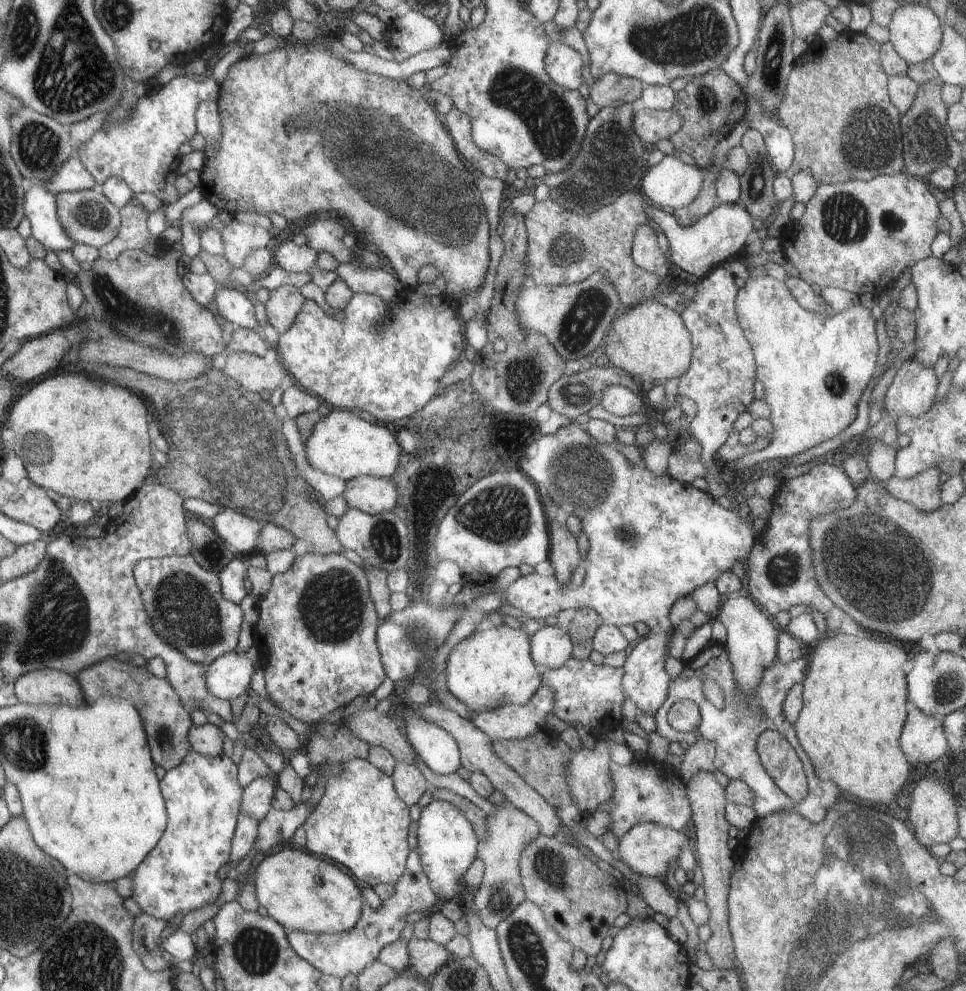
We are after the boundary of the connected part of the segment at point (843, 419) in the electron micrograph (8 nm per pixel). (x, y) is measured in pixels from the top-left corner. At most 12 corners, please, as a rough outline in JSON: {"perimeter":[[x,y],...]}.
{"perimeter":[[749,277],[735,305],[775,435],[734,474],[854,422],[878,330],[786,283]]}

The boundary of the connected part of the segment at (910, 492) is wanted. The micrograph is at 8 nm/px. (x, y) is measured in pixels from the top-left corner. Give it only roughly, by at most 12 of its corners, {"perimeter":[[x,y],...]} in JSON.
{"perimeter":[[938,467],[884,485],[897,499],[932,512],[943,504]]}

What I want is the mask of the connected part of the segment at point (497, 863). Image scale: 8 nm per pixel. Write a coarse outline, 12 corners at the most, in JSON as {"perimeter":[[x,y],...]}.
{"perimeter":[[507,801],[479,841],[467,907],[495,928],[525,898],[521,852],[540,825]]}

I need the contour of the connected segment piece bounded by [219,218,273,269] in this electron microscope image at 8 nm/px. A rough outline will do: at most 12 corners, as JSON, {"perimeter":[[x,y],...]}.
{"perimeter":[[232,219],[219,226],[223,257],[242,269],[272,231]]}

